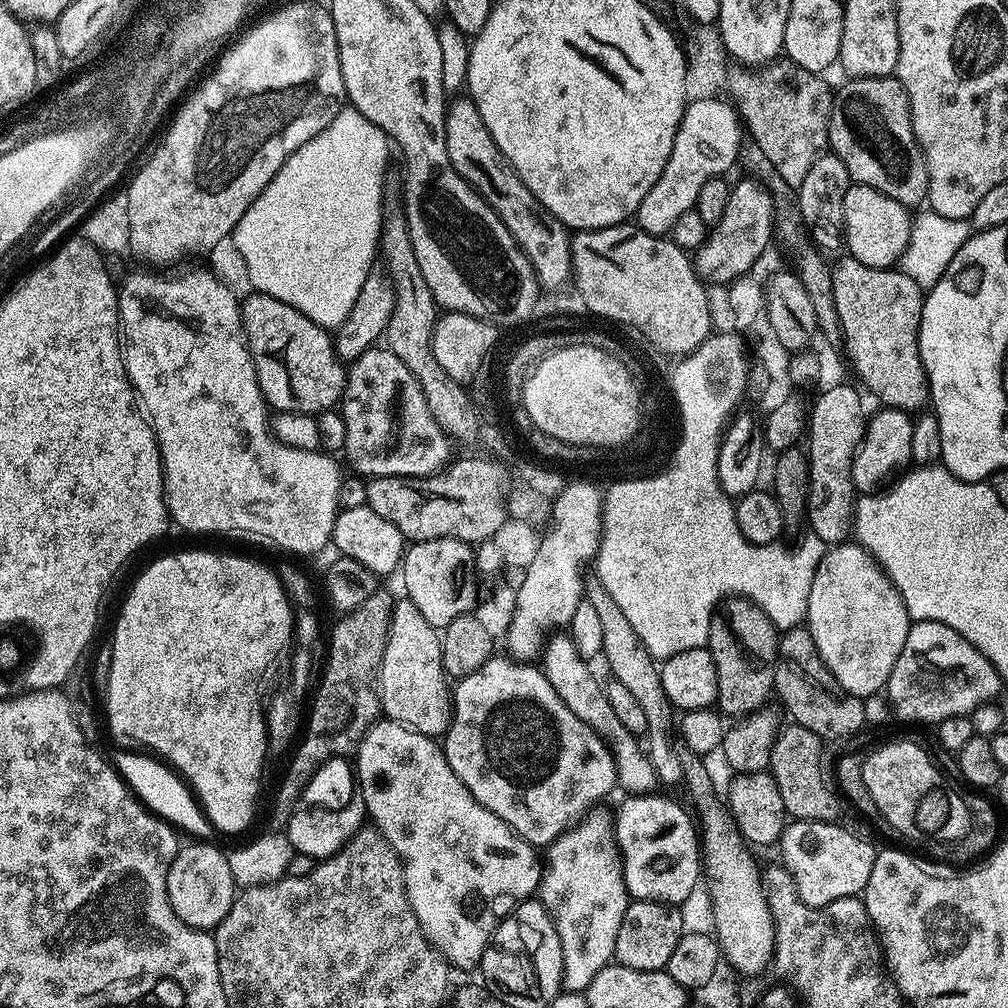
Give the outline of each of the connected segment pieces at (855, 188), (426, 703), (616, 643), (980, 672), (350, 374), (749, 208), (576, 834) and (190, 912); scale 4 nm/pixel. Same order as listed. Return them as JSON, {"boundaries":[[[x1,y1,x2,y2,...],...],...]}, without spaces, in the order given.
{"boundaries":[[[849,183,844,199,844,244,851,259,871,268,890,268,899,261,908,245,914,216,902,202,886,198,870,186]],[[400,598,395,601,392,621,389,624,389,640,386,642,380,668,380,706,387,719,397,720,407,728,413,728,415,732,433,738,443,737,452,725,452,692,442,662,441,639,441,633,433,624,426,622,426,618,422,618,422,610,418,610,412,600]],[[589,575,582,584,582,596,594,606,598,613,598,622,602,626,602,660,608,663,611,679,622,682,630,694,634,694,638,706,642,706,646,714,646,751,648,761,654,766,654,774,661,785,679,785,683,778,682,765,678,754,672,752,672,742,674,739,674,709,672,703,666,698,666,690,662,690,662,678,657,661,642,646,642,638,638,638,638,633,634,631,634,626,630,626,630,621,626,619,626,614,622,614,618,602,610,598,606,586,602,586,599,576]],[[917,620,911,625,906,634,906,646,902,646,902,654,898,654,898,662,894,662,894,670,886,685,886,699,891,711,896,712,904,720,917,720,920,724,935,726,941,720,951,716,971,716,978,706,995,701,1000,692,1002,681,994,666,981,652,958,630,950,630,942,622,933,620]],[[373,346,367,348,357,360,351,361,350,367,346,372,344,382,344,395,338,405,340,417,344,419,346,426,346,438,344,439,344,447,342,456,348,459,348,464,353,473,359,474,364,478,374,476,430,476,434,472,439,472,449,463,450,455,448,456,448,447,450,441,445,436,444,431,438,426,438,422,434,422,434,418,430,414,430,406,426,406,426,398,422,394,422,390,418,386,418,382,414,378,414,374,410,374,410,370,406,370,406,366,400,361,395,354,388,349,387,346]],[[753,179,740,180,731,185,730,202,726,214,711,225,708,237,701,248,695,249,694,267,705,285,729,285,742,276,749,275,760,255,774,240,774,201,767,191]],[[596,806,579,822,572,825,550,845,547,845,548,857,543,857,540,873,538,899,540,905,548,911,554,926,558,930,558,942,562,946,562,978,563,991,587,993,594,974,606,965,613,963,618,942,618,926,622,926,622,918,626,914,630,897,624,881,624,860,620,856,620,848,616,845,616,829,614,816,610,811]],[[188,842,179,849,168,871,166,886,170,906,182,922,192,928,214,930,224,921,238,895,238,885,230,870,225,849,215,848,212,842]]]}

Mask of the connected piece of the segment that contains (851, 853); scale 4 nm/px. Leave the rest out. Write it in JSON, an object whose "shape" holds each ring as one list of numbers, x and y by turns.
{"shape":[[793,819,785,823,784,832,778,841,779,859,792,876,796,893,804,904,821,908,838,898,860,896,866,882,870,882,877,845,840,826,839,823,827,820]]}

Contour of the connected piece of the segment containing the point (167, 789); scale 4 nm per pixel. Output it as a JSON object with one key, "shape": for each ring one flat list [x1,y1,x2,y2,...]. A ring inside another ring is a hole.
{"shape":[[120,752,114,759,114,767,122,780,132,789,133,795,153,815,167,821,173,827,192,835,198,840,208,840,215,835,215,828,204,814,199,801,189,785,169,766,157,757,141,752],[148,755,148,756,146,756],[212,835,212,836,211,836]]}

